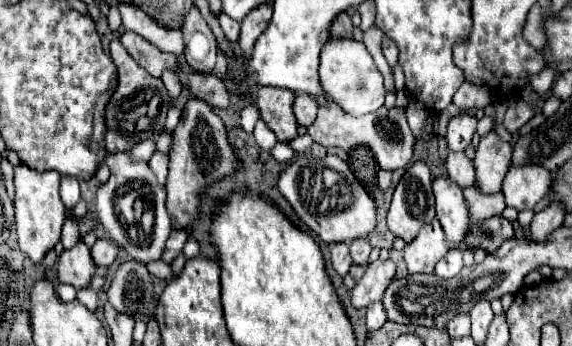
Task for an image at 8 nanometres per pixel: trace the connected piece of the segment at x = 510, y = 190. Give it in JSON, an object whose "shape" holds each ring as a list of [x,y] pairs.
{"shape":[[[523,165],[511,167],[503,181],[503,195],[509,207],[517,211],[533,209],[537,201],[541,201],[551,189],[553,177],[541,165]]]}

